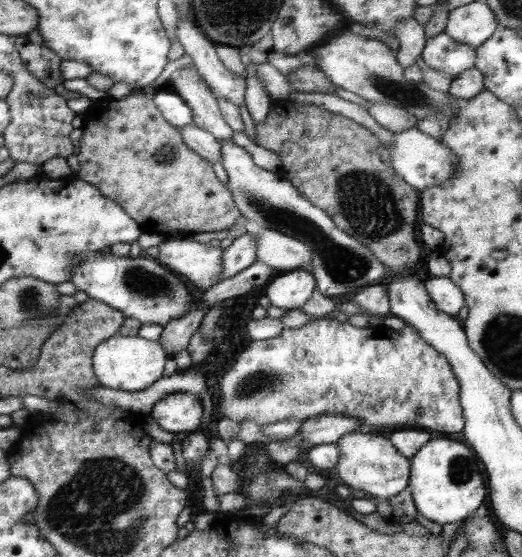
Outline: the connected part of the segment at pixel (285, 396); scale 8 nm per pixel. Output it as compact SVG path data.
M315 318L305 322L302 326L293 329L283 328L277 337L271 339L262 339L261 341L250 341L249 345L239 354L235 365L223 373L219 379L219 391L217 391L217 403L213 410L214 419L229 419L237 424L239 422L255 422L255 424L268 425L277 421L295 418L305 420L313 418L320 414L335 413L349 418L357 418L365 429L371 426L375 427L393 427L395 430L415 429L415 427L425 427L431 431L441 431L441 433L459 433L463 431L463 409L460 407L460 385L453 375L452 367L445 361L445 356L435 351L435 348L429 345L418 331L411 326L405 325L399 330L392 330L380 321L372 322L364 327L356 327L349 322L338 322L331 318Z

